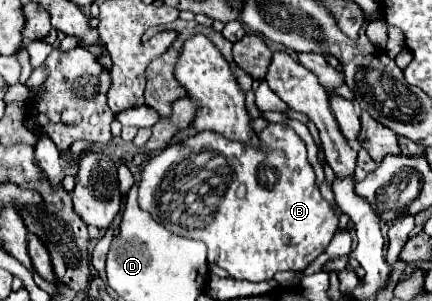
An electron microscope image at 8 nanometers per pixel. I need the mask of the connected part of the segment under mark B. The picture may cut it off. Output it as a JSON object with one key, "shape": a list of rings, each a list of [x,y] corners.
{"shape":[[[268,124],[258,138],[268,142],[268,148],[252,150],[220,134],[200,132],[188,140],[164,148],[158,156],[154,156],[146,164],[138,186],[138,206],[150,212],[158,224],[176,236],[202,240],[208,246],[210,264],[224,268],[228,278],[248,282],[272,280],[276,272],[304,270],[326,250],[338,228],[338,214],[320,196],[320,190],[314,184],[316,176],[306,158],[302,138],[286,124]]]}

